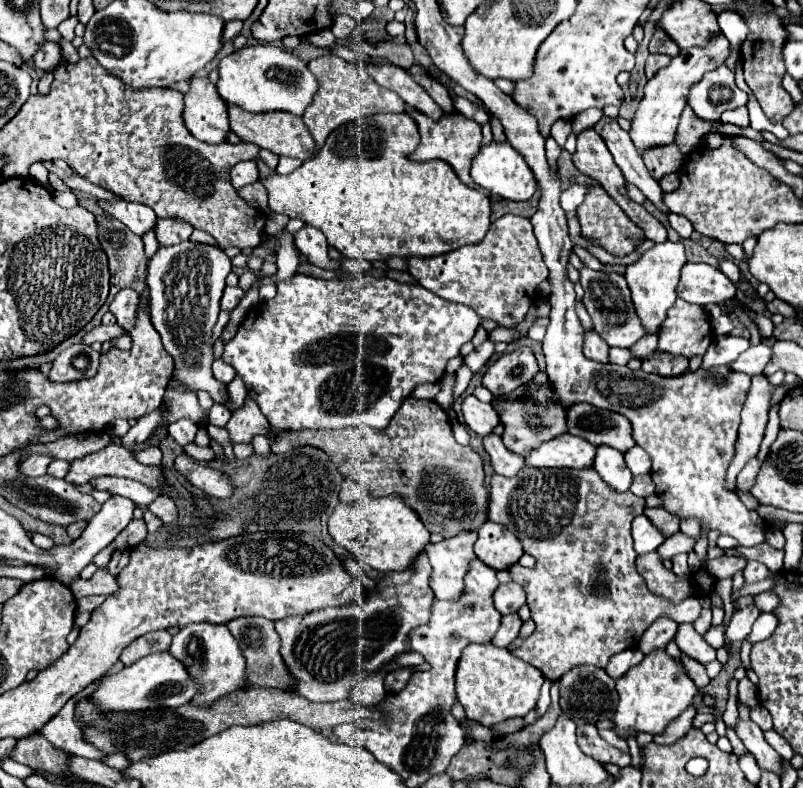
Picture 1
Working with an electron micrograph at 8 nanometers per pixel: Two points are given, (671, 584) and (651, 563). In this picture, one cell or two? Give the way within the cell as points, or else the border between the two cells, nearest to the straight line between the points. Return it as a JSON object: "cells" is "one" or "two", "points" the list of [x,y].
{"cells":"one","points":[[663,576]]}

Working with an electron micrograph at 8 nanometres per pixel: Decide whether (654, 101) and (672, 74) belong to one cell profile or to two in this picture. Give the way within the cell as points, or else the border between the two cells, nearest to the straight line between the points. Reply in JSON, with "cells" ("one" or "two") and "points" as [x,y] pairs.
{"cells":"one","points":[[655,102]]}

